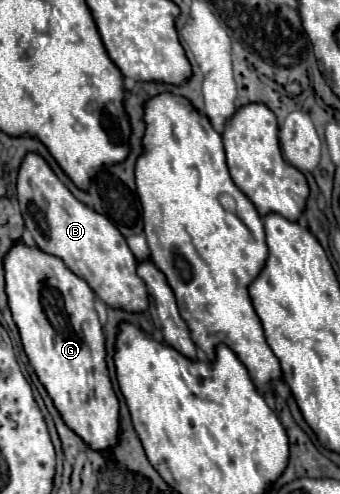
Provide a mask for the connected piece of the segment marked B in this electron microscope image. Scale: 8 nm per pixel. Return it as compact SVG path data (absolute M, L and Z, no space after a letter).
M28 153L18 173L18 201L26 229L36 241L38 249L64 261L64 265L82 277L92 291L114 309L124 309L130 313L142 313L148 309L148 291L142 279L136 275L136 257L122 233L102 215L80 203L54 175L48 163L36 155Z

